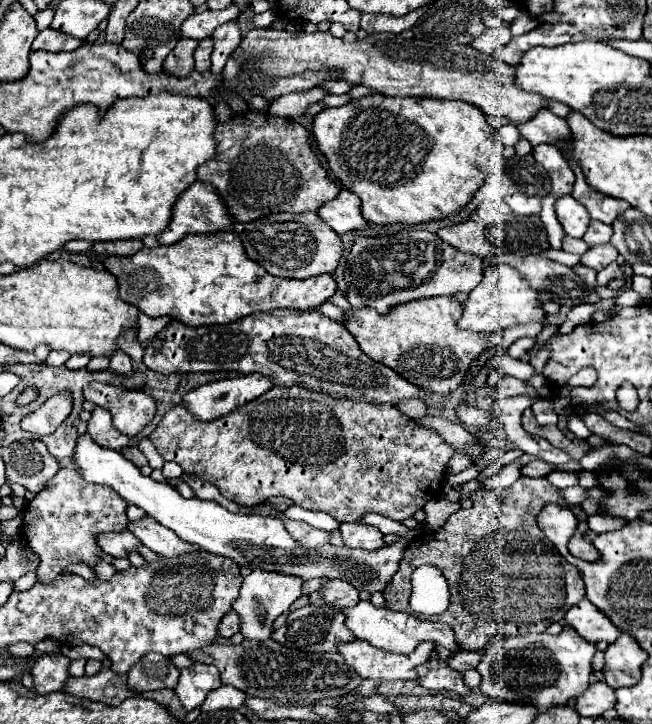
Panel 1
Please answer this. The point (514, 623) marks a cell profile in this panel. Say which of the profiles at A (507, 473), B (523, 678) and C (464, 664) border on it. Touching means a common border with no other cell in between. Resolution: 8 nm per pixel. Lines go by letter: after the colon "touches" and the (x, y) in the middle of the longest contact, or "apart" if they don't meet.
A: touches (502, 487)
B: touches (525, 634)
C: touches (473, 650)

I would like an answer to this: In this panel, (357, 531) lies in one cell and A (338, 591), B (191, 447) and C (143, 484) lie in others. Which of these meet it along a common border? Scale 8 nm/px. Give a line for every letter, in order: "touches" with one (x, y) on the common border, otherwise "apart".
A: apart
B: touches (350, 522)
C: touches (363, 548)

